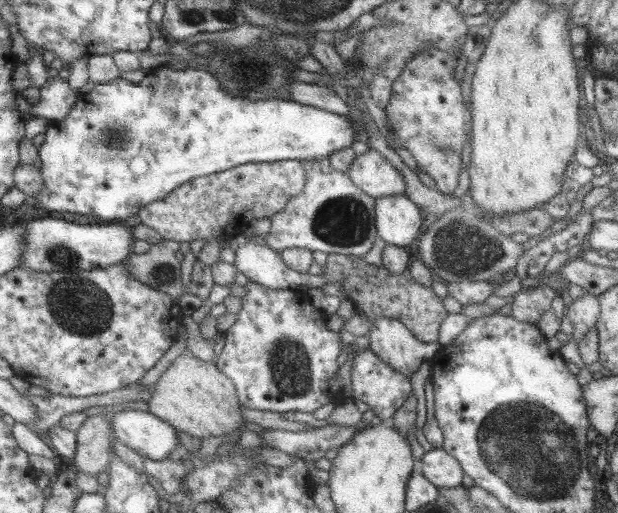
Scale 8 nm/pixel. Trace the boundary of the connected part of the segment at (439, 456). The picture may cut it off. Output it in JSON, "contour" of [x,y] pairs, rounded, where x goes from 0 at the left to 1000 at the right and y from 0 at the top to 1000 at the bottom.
{"contour":[[[717,873],[689,879],[681,895],[680,926],[709,949],[741,949],[748,945],[751,922],[735,891],[722,885]]]}

